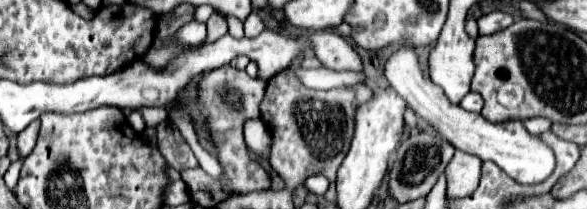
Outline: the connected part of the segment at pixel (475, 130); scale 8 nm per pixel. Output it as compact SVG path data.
M401 46L385 66L385 76L395 88L395 92L415 110L417 116L425 118L443 138L447 138L455 148L473 154L481 160L491 160L497 166L501 166L513 180L521 184L537 184L543 182L555 168L555 156L553 150L539 140L539 136L533 136L525 130L523 122L519 120L507 120L501 124L487 122L481 114L467 112L459 106L453 106L443 90L439 86L433 86L429 78L425 78L425 72L421 70L417 62L417 54L411 46Z

